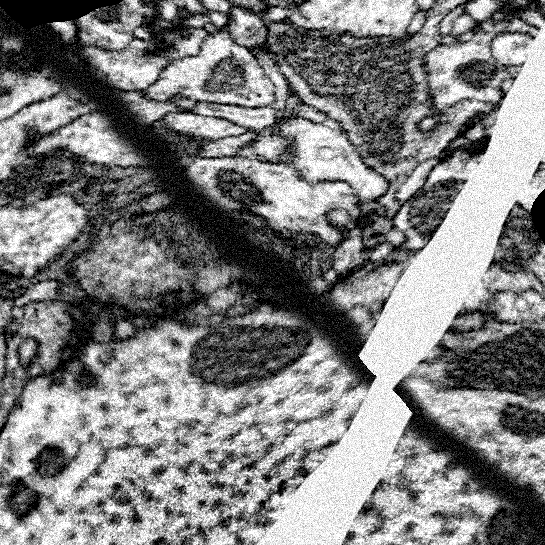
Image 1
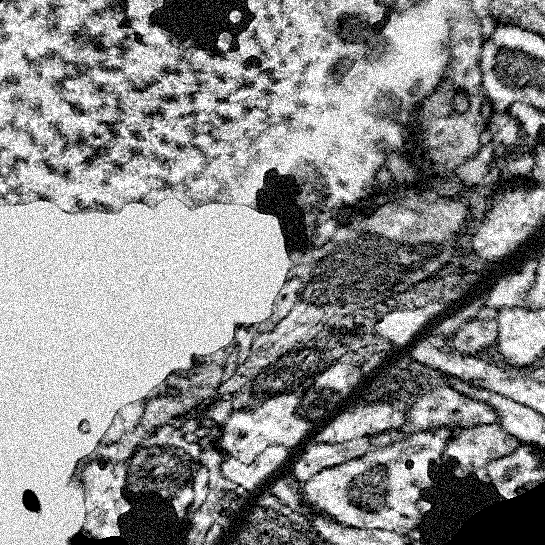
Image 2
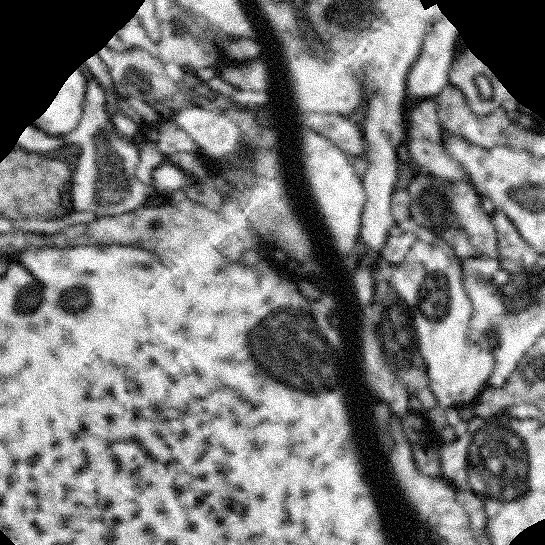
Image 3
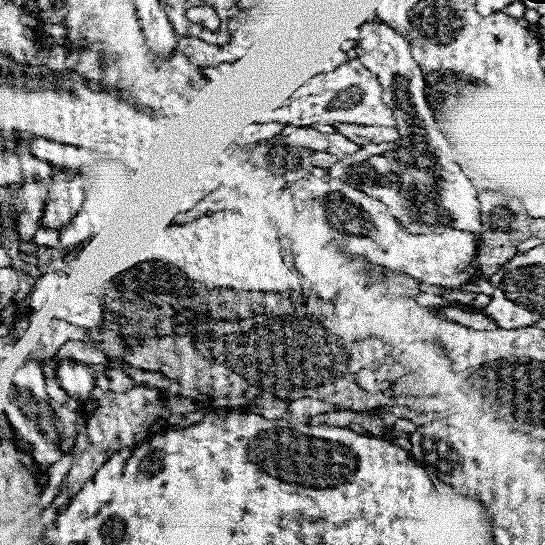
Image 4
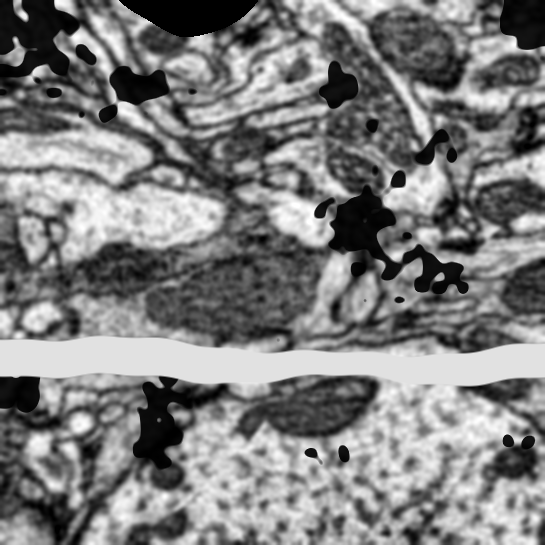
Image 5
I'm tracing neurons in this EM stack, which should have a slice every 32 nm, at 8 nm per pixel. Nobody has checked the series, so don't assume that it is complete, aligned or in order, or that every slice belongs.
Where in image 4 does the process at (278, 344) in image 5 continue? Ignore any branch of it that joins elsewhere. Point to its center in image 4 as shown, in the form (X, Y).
(272, 409)

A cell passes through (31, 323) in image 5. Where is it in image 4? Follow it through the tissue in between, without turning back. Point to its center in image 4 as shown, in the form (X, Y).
(81, 309)

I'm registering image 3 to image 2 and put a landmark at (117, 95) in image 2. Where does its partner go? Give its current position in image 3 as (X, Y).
(164, 497)

